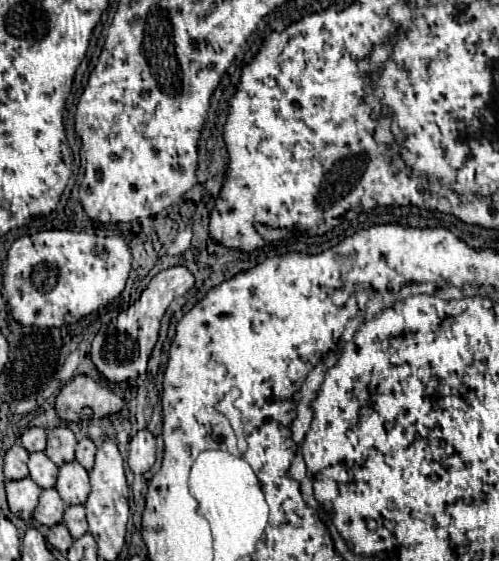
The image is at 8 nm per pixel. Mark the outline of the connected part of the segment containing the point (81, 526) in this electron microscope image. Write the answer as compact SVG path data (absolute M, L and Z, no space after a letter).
M72 505L64 511L64 525L68 527L70 535L74 539L82 537L88 531L88 523L86 523L86 515L84 515L84 505Z

